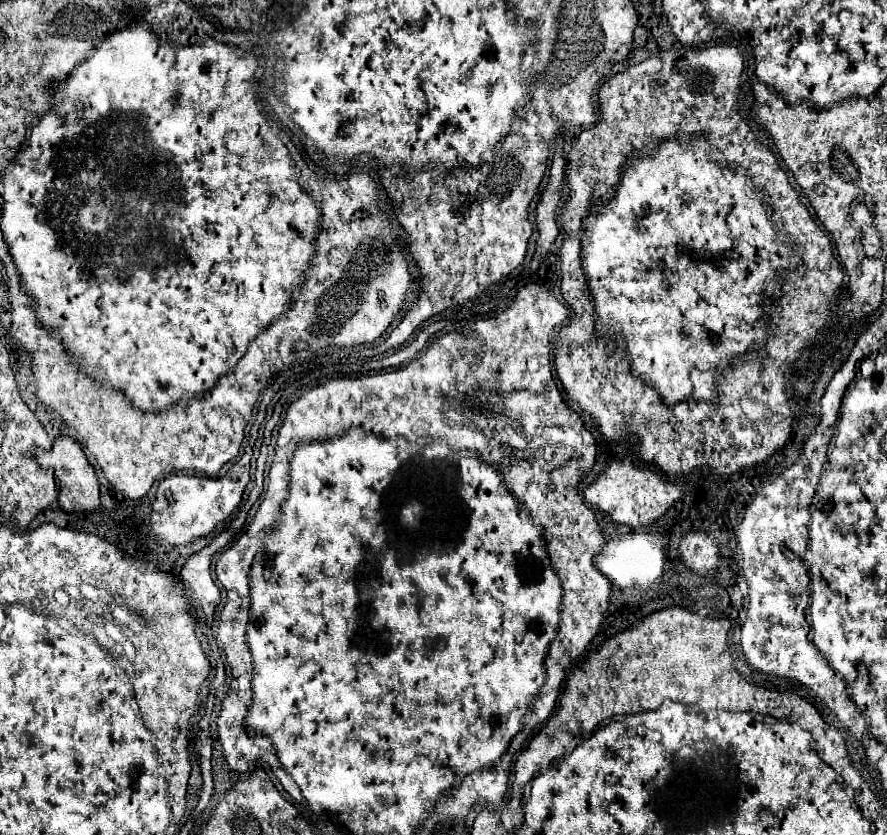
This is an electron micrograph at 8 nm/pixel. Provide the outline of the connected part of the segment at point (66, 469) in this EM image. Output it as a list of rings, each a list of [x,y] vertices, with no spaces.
[[[59,435],[53,441],[53,449],[49,451],[51,455],[51,467],[55,471],[55,481],[57,481],[57,499],[63,511],[95,511],[99,507],[99,483],[95,469],[89,465],[83,449],[73,437]]]

